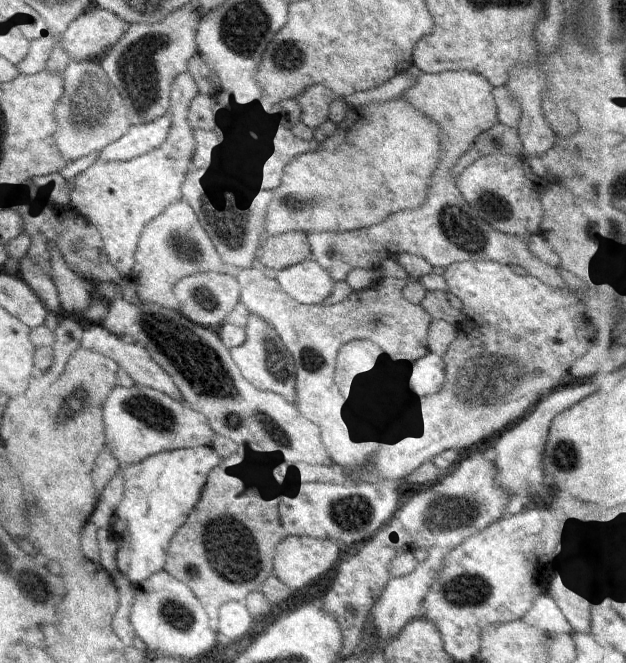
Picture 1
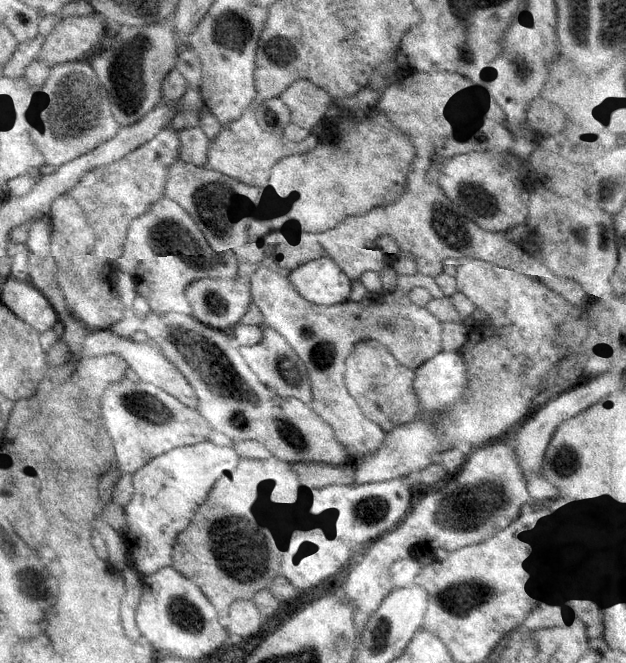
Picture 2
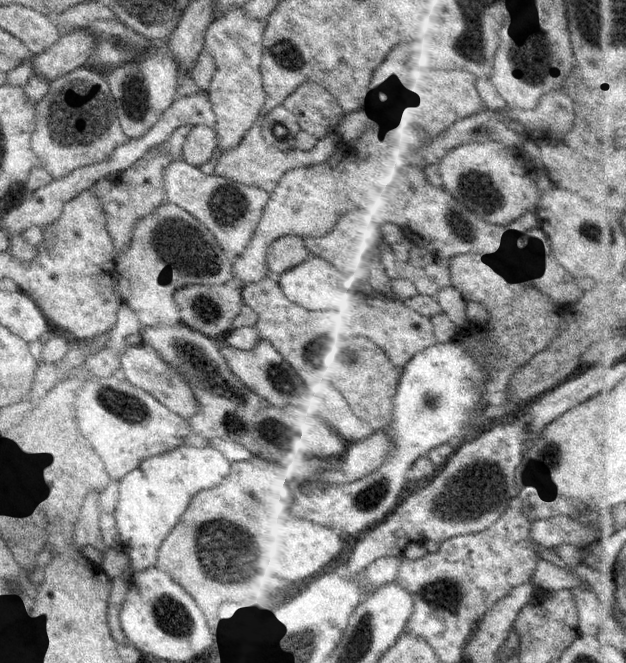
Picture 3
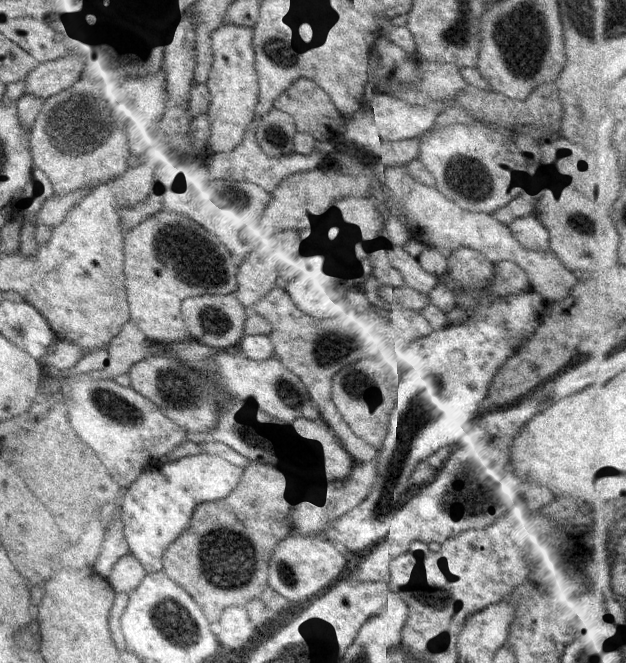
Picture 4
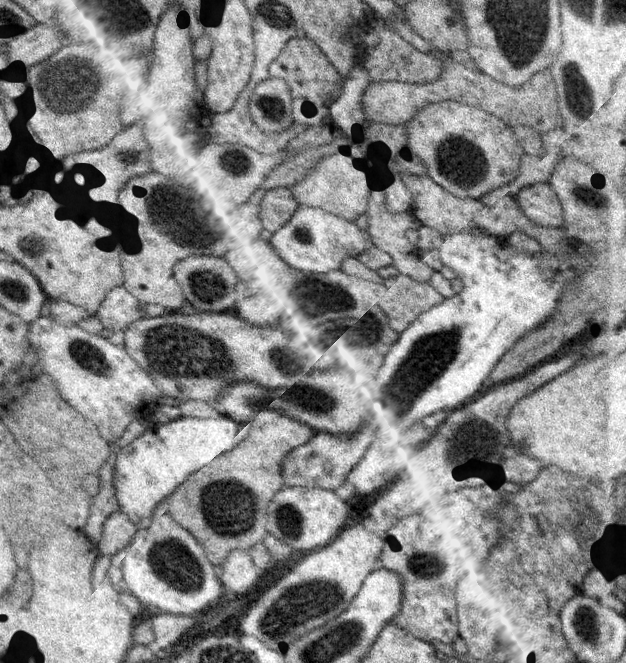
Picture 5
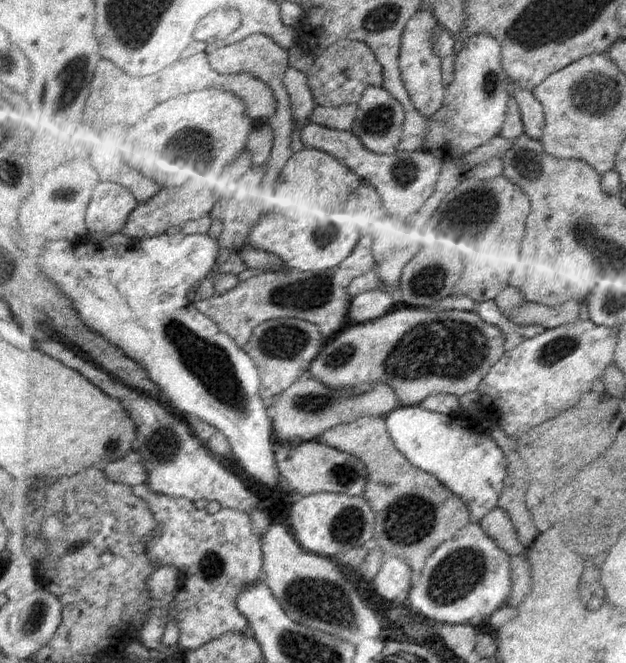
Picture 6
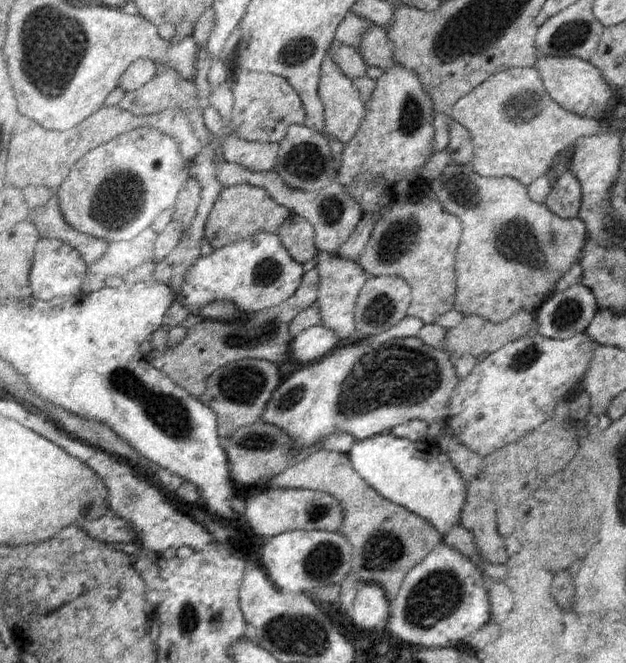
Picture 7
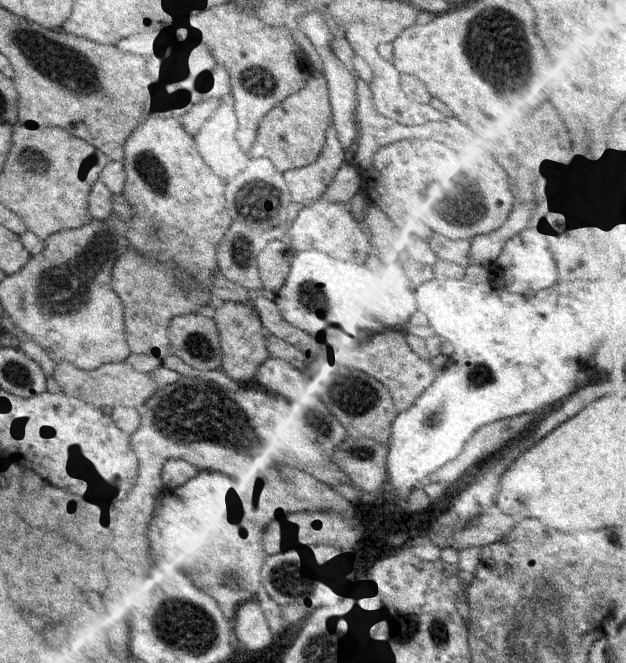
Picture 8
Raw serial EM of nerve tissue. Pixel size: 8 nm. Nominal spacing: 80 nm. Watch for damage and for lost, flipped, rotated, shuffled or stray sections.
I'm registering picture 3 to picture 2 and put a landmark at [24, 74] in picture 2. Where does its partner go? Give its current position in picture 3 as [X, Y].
[33, 81]

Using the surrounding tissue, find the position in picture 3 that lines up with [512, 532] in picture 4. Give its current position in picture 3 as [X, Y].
[507, 532]

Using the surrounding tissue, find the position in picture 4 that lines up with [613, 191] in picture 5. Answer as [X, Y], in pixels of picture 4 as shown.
[600, 219]

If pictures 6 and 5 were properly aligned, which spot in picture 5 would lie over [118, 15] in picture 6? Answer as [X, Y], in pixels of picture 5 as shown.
[535, 27]

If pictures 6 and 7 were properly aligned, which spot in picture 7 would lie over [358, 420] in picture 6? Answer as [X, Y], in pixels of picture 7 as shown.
[319, 456]

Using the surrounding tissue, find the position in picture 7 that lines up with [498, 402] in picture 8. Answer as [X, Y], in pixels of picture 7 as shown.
[104, 405]

